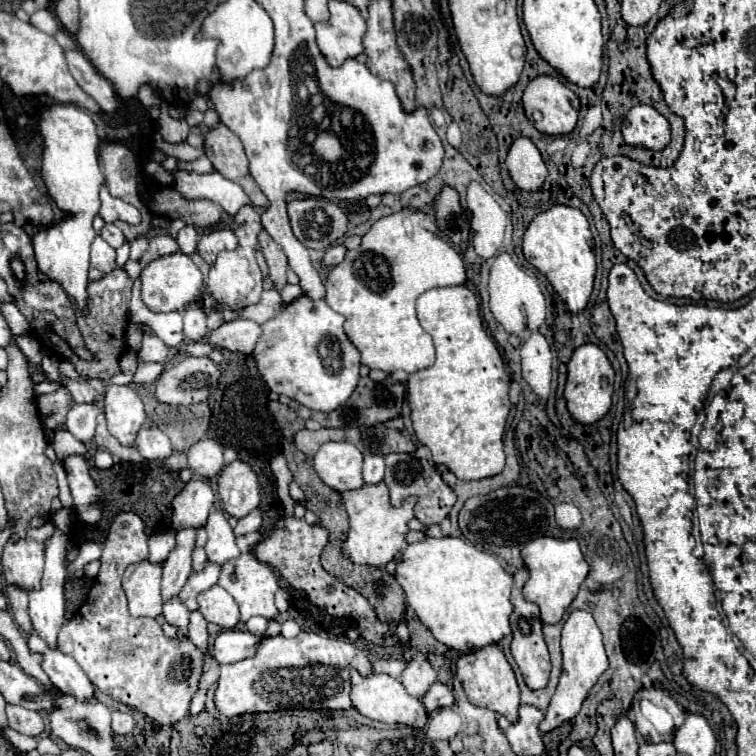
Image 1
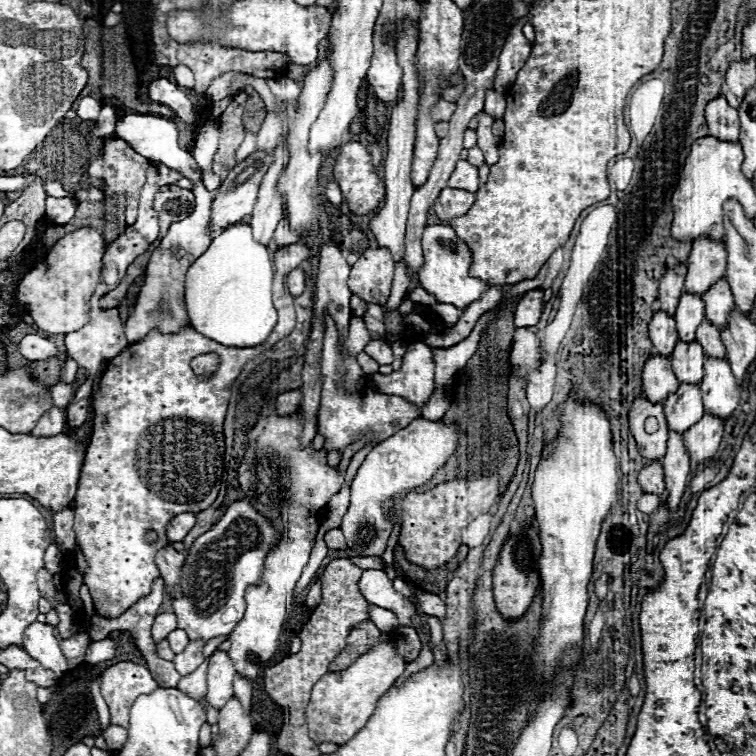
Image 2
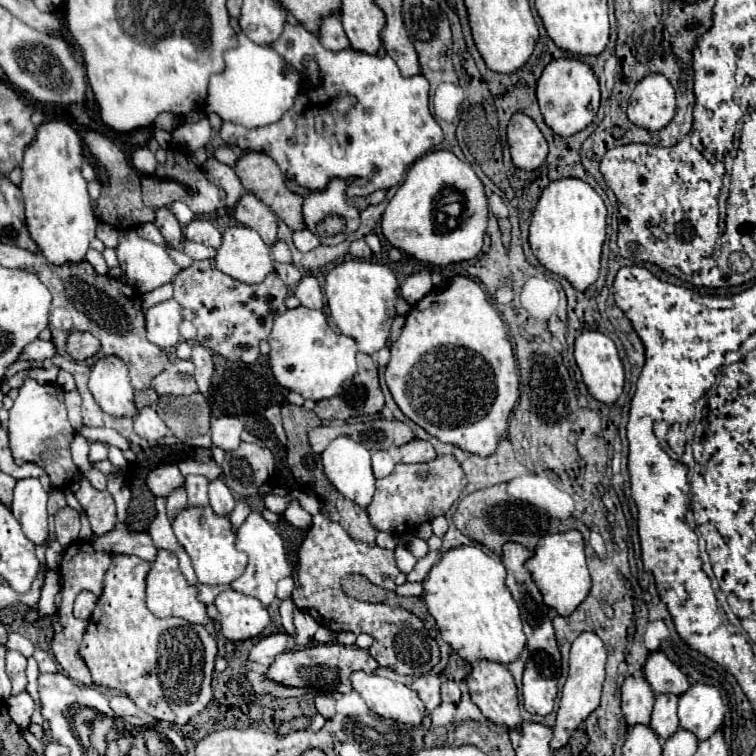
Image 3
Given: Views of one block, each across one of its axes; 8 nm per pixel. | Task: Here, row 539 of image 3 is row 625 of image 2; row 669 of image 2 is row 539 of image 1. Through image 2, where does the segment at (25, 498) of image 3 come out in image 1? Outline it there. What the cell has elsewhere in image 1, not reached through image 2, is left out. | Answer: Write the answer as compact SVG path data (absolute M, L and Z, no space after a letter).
M58 528L54 530L54 534L44 542L44 574L42 574L42 582L40 582L40 590L30 590L30 618L32 618L32 626L34 632L48 644L48 646L56 646L56 636L60 632L60 626L64 624L64 584L66 584L66 546L68 546L68 538L64 532L60 532Z

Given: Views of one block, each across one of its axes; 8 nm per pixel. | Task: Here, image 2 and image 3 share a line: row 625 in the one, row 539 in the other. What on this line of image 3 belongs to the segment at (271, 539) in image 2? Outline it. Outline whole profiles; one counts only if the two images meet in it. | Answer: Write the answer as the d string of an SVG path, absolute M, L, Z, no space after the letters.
M184 506L184 510L172 520L172 530L178 542L188 552L196 578L200 584L218 586L236 580L246 566L246 554L236 550L236 530L228 516L218 516L210 506Z

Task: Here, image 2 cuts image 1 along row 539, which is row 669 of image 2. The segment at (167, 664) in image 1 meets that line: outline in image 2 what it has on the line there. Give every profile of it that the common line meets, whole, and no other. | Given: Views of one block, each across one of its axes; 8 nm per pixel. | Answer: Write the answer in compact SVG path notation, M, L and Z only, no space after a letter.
M118 662L102 672L102 696L110 708L112 724L128 728L130 708L136 696L154 692L156 680L146 666L136 662Z

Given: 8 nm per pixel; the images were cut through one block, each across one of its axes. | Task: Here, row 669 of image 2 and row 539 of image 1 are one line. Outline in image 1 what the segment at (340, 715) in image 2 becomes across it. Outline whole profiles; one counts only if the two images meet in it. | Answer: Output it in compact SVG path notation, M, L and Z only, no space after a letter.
M380 482L380 484L364 484L358 490L346 490L342 492L342 500L348 512L348 520L350 520L350 530L342 546L344 556L348 556L354 564L368 564L368 566L384 568L408 544L406 542L406 534L410 530L408 522L414 518L416 498L404 498L400 506L392 506L388 486Z

